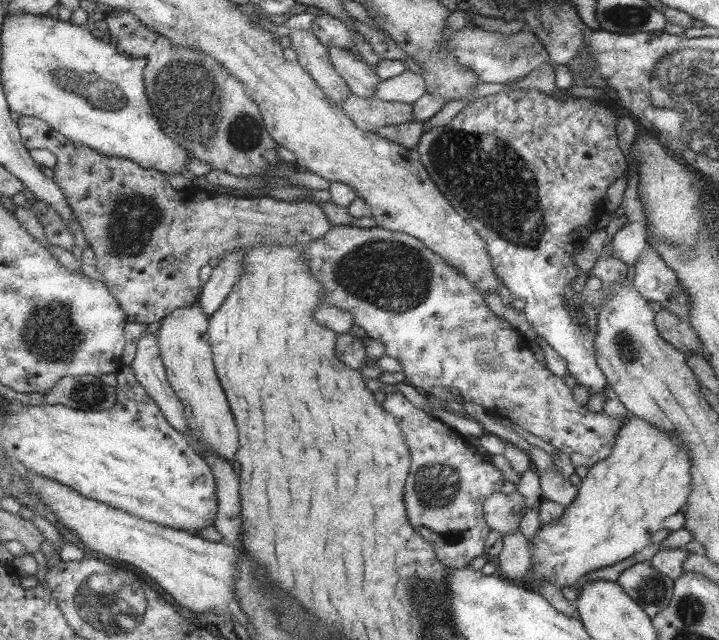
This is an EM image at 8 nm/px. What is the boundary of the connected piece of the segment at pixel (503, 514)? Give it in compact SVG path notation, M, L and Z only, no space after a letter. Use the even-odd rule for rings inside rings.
M500 491L489 493L488 500L484 502L484 518L488 526L503 535L519 530L519 521L525 511L525 501L523 497L517 497L516 491L508 495Z

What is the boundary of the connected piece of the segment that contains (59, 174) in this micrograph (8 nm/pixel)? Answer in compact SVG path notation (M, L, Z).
M21 115L16 126L21 142L28 151L43 148L55 156L56 163L51 167L53 182L63 193L67 206L71 208L86 242L95 254L97 272L105 278L108 289L125 311L129 323L149 325L160 321L172 311L195 305L203 285L199 270L207 265L209 258L219 259L225 252L251 248L251 242L255 242L255 232L257 240L259 236L263 238L261 230L265 220L263 212L259 212L261 208L271 208L271 244L273 232L283 232L287 226L286 246L297 244L297 249L301 251L309 242L321 238L333 227L316 201L300 200L295 203L272 196L234 197L232 194L207 192L206 189L196 187L177 190L169 185L161 171L142 167L131 159L101 154L89 146L83 146L81 142L73 143L41 119Z

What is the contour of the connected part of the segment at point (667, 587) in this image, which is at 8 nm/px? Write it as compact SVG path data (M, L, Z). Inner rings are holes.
M648 562L624 569L616 579L629 598L634 599L650 617L663 610L672 596L674 580L653 570Z

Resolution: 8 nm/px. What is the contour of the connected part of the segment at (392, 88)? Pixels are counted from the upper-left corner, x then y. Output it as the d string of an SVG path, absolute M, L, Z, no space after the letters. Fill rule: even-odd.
M405 70L401 74L381 80L380 84L377 85L375 98L385 102L403 102L403 104L411 105L424 92L423 77L410 70Z

